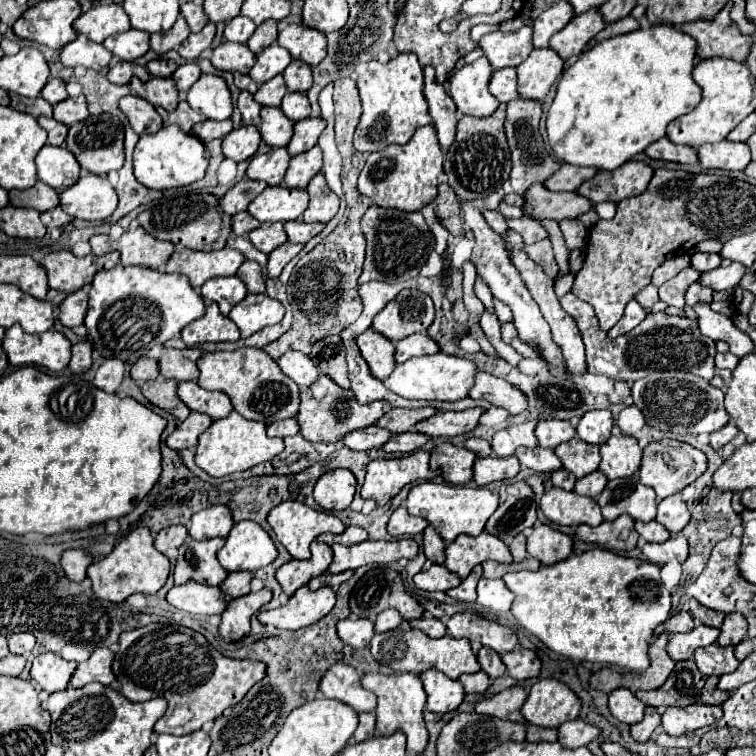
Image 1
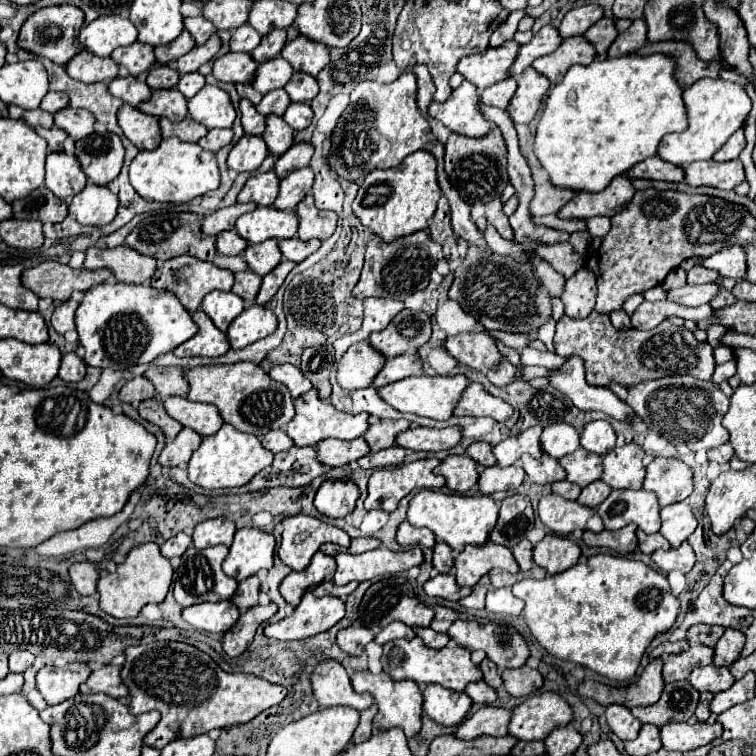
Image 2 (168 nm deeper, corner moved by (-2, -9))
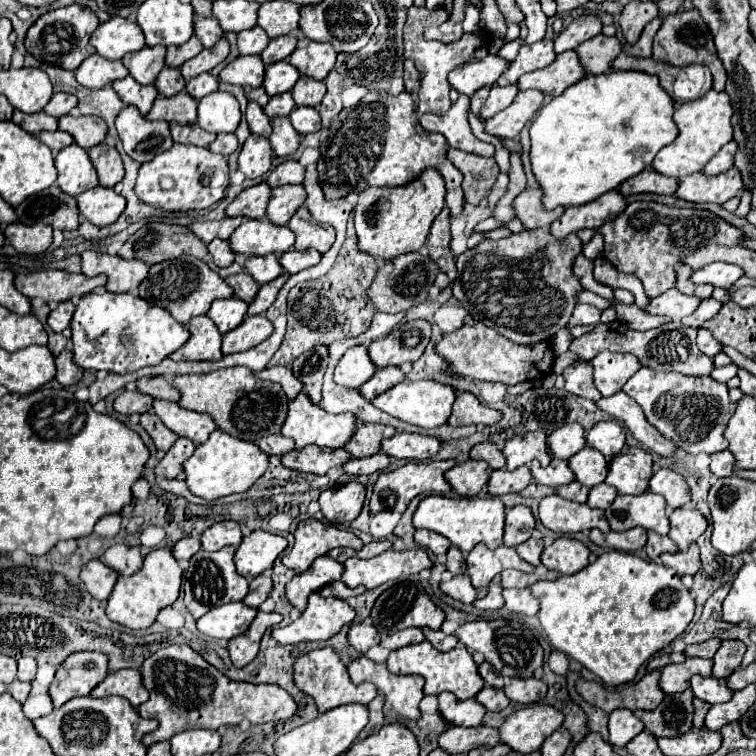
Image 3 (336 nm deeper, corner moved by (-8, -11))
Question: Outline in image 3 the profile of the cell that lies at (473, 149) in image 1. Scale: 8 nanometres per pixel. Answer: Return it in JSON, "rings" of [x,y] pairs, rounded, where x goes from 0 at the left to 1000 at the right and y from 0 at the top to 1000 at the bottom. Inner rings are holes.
{"rings":[[[593,197],[590,208],[614,231],[611,250],[614,250],[616,269],[632,271],[648,255],[648,250],[656,239],[656,231],[659,231],[656,213],[635,208],[635,205],[614,202],[606,197]]]}

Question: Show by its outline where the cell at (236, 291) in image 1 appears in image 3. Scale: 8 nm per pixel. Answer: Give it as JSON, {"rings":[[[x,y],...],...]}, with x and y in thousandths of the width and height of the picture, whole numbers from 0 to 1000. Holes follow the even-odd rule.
{"rings":[[[312,393],[286,396],[272,417],[283,425],[283,430],[288,433],[291,440],[302,440],[323,425],[325,409],[328,409],[328,403]]]}

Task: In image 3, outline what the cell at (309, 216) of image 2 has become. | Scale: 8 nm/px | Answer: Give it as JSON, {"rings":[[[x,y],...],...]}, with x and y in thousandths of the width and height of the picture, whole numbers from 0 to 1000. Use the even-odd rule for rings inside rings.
{"rings":[[[397,274],[389,282],[389,287],[384,290],[381,300],[392,311],[392,321],[389,321],[392,332],[418,329],[418,332],[423,332],[429,337],[442,321],[442,303],[437,298],[418,295],[405,274]]]}

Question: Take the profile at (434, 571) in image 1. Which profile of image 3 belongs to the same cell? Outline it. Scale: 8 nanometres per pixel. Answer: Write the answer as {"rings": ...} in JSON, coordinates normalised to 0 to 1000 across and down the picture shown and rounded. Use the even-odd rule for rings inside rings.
{"rings":[[[619,761],[598,763],[595,769],[582,771],[582,779],[585,779],[590,787],[595,787],[598,792],[606,792],[606,795],[611,795],[611,798],[627,798],[627,795],[635,790],[635,787],[632,787],[632,779],[624,776]]]}

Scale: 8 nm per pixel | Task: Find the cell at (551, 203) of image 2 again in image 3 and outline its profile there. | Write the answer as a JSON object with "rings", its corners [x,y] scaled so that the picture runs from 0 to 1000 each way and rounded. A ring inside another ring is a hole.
{"rings":[[[696,250],[680,266],[680,282],[690,292],[693,303],[725,303],[725,298],[746,282],[746,274],[735,274],[733,279],[720,279],[714,250]]]}

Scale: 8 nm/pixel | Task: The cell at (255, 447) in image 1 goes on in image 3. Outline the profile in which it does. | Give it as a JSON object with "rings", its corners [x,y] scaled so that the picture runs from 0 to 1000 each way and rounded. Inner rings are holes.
{"rings":[[[291,567],[280,570],[275,583],[262,589],[257,602],[243,610],[249,647],[254,649],[254,655],[267,657],[272,663],[328,649],[339,639],[339,634],[349,628],[352,620],[354,620],[354,602],[349,602],[341,589],[317,583],[307,575],[296,575],[296,570]]]}

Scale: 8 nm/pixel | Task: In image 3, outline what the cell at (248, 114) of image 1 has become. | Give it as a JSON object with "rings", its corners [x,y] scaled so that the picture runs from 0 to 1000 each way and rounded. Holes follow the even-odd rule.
{"rings":[[[331,134],[325,142],[325,157],[328,157],[328,168],[333,176],[344,179],[344,181],[357,181],[360,179],[360,168],[357,168],[357,157],[349,152],[347,142],[339,134]]]}

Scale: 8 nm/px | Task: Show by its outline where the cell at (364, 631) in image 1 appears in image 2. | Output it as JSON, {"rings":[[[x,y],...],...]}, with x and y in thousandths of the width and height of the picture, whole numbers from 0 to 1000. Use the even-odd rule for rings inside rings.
{"rings":[[[458,829],[447,835],[447,853],[460,866],[479,866],[484,851],[495,845],[495,837],[484,829]]]}

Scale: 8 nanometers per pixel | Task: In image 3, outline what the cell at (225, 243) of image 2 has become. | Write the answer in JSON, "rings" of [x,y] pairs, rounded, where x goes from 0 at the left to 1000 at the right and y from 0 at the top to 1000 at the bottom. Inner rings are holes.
{"rings":[[[283,316],[283,319],[278,319],[275,321],[275,335],[280,337],[280,343],[283,343],[283,348],[288,351],[288,353],[302,353],[302,351],[307,351],[307,345],[310,345],[310,335],[307,335],[307,329],[302,327],[302,319],[294,319],[294,316]]]}

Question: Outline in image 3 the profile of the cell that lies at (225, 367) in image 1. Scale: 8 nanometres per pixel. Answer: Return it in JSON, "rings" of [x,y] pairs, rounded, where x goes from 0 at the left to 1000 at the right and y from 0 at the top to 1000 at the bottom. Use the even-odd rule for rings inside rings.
{"rings":[[[328,485],[288,488],[272,496],[230,499],[228,512],[238,517],[238,538],[272,546],[283,554],[286,565],[307,578],[341,586],[349,575],[370,573],[381,546],[381,528],[368,507],[339,501]]]}

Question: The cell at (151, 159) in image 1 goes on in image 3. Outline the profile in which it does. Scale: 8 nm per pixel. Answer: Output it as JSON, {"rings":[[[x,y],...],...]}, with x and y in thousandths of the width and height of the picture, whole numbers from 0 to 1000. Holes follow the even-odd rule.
{"rings":[[[230,189],[222,200],[214,200],[201,213],[190,216],[183,226],[180,258],[217,279],[254,279],[275,276],[296,261],[302,247],[302,213],[294,205],[275,200],[272,194]]]}

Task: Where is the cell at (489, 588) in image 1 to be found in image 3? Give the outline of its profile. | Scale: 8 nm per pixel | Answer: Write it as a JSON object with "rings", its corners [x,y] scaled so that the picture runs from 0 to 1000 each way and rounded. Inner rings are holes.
{"rings":[[[667,779],[669,806],[690,813],[709,813],[712,811],[712,792],[701,784],[701,779]]]}

